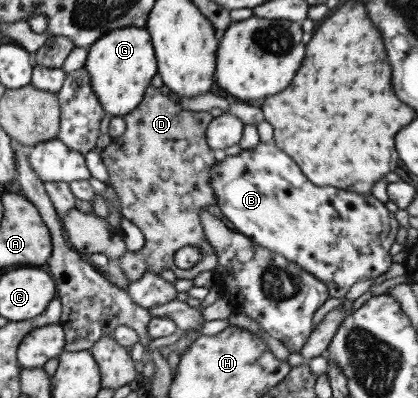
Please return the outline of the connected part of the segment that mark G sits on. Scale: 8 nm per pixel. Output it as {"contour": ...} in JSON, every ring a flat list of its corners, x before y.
{"contour":[[136,27,117,28,97,38,87,48,87,52,83,67,104,112,121,117,136,108,150,79,157,73,148,31]]}

